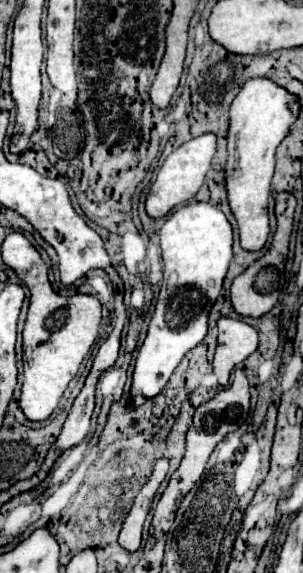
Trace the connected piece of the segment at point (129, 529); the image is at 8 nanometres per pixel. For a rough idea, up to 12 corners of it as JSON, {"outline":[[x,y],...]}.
{"outline":[[160,458],[150,480],[136,496],[118,536],[118,544],[136,552],[154,494],[168,474]]}

